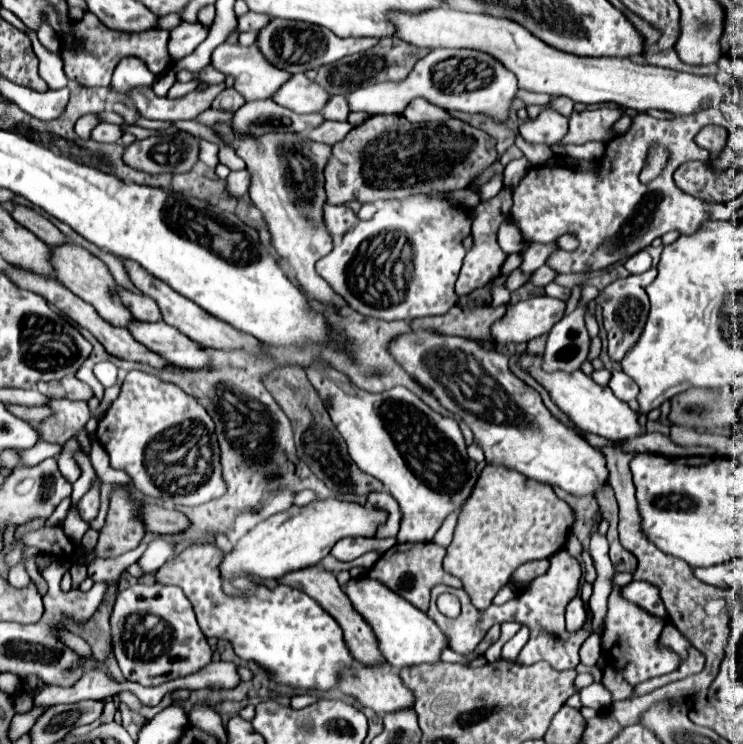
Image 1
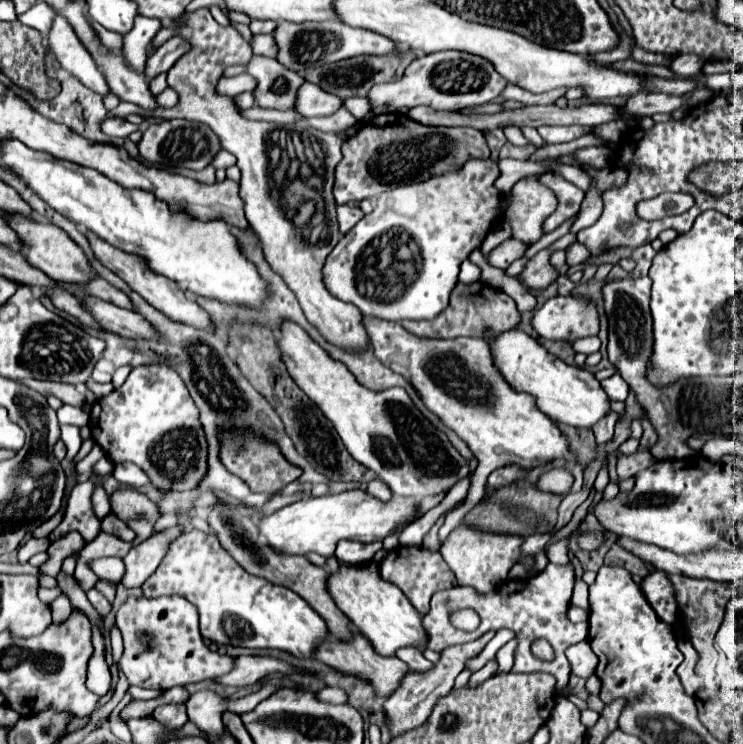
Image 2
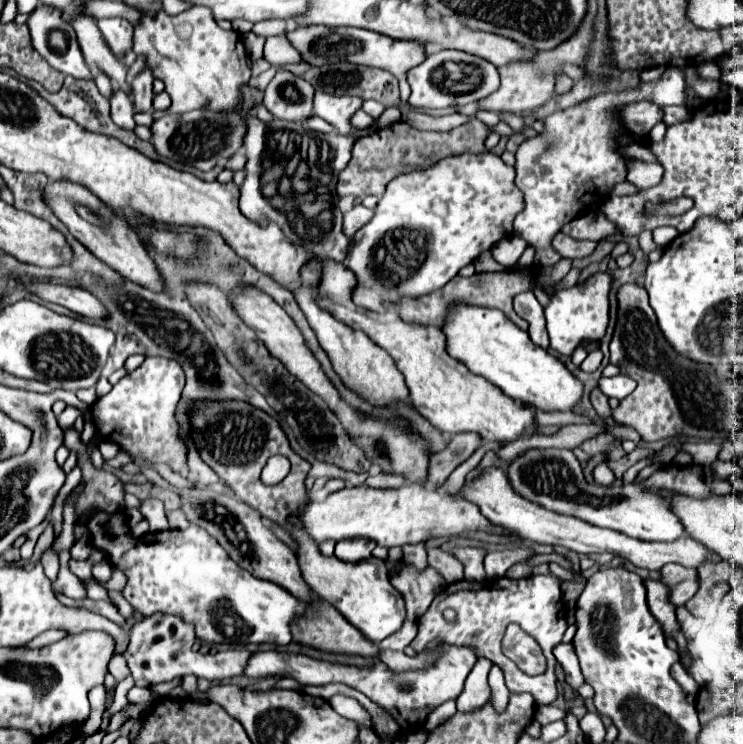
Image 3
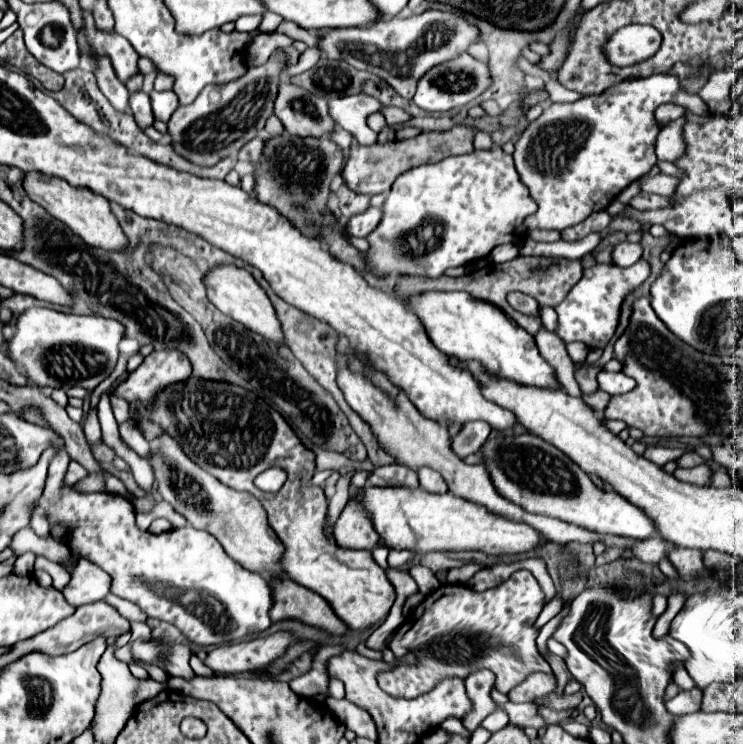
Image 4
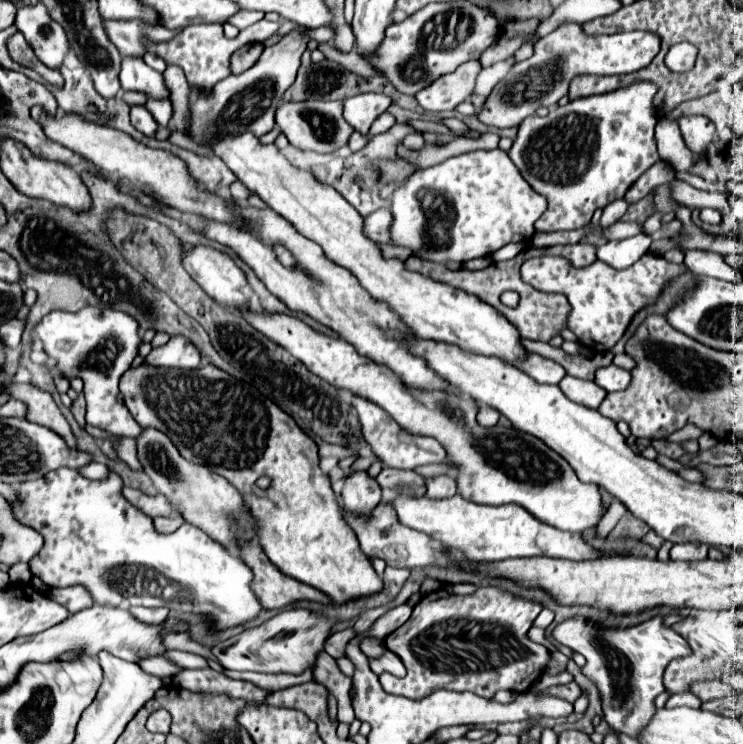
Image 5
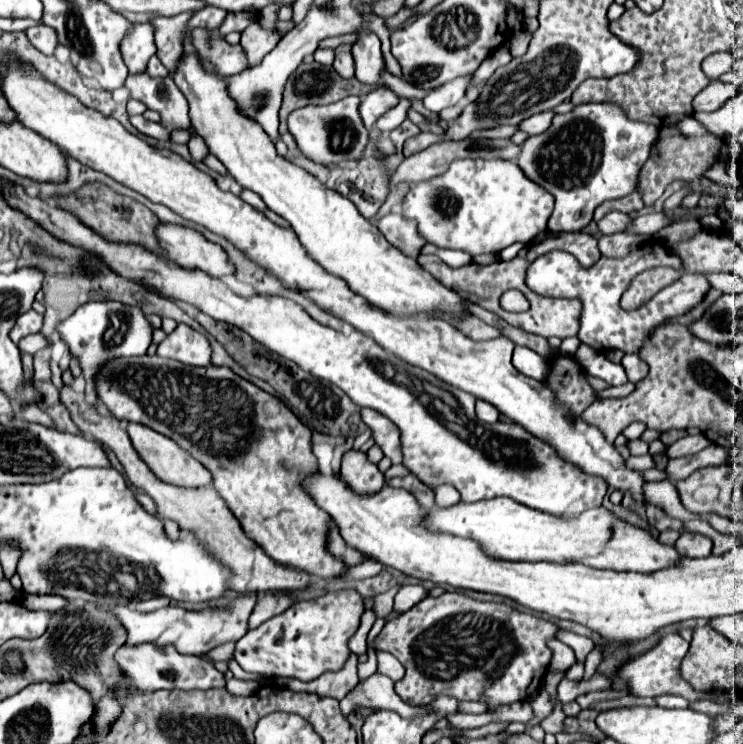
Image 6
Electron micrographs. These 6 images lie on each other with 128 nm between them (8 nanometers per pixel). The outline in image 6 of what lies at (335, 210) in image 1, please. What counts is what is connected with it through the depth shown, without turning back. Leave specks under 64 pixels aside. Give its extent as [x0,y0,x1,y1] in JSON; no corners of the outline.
[378,212,426,260]

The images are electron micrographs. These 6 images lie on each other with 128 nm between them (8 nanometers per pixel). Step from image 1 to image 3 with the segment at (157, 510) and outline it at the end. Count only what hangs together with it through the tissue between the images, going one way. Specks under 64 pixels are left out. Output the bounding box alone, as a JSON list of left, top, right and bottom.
[64,428,124,518]

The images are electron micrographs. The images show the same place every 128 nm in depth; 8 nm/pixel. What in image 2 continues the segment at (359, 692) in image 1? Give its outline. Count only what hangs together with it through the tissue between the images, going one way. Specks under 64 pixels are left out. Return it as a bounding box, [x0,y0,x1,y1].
[312,630,408,700]

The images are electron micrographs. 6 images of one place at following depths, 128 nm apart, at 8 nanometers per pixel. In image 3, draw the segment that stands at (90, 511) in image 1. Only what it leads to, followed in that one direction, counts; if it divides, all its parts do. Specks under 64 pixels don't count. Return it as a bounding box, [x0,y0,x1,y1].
[71,356,186,560]

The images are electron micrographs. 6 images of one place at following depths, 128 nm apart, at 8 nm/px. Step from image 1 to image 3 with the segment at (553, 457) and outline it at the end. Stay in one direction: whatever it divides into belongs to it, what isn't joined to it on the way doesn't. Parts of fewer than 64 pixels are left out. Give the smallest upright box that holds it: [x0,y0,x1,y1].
[316,258,536,444]

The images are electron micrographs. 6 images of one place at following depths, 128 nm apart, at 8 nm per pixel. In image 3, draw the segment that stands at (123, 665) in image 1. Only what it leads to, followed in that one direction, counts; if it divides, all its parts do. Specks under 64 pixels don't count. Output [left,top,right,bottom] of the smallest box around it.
[124,612,252,686]

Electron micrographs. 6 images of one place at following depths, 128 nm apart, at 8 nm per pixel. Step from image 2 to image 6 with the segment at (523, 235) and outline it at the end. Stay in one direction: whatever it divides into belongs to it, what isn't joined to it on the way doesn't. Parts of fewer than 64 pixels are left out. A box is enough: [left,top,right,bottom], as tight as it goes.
[518,104,656,232]

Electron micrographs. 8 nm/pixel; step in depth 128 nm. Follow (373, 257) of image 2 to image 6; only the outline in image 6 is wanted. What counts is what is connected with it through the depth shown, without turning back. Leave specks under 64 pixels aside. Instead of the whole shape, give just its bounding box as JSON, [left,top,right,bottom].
[402,160,554,256]

